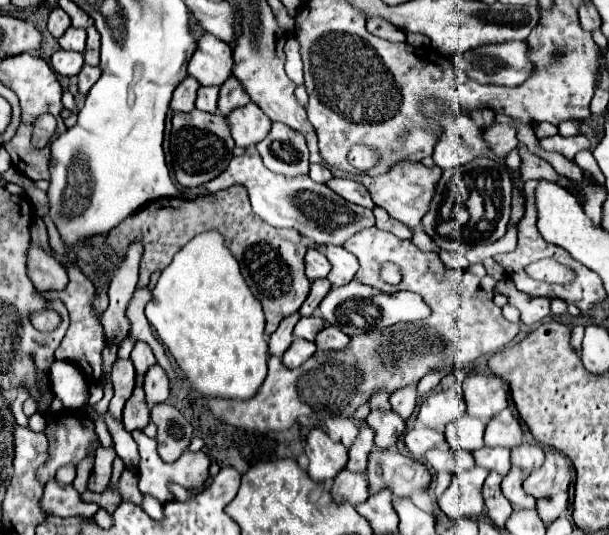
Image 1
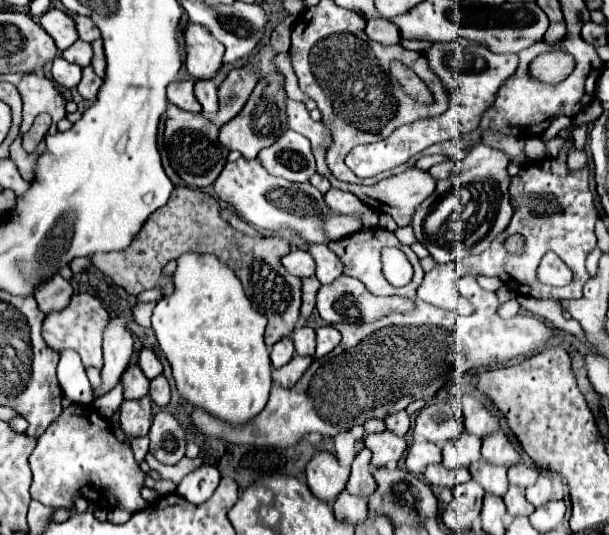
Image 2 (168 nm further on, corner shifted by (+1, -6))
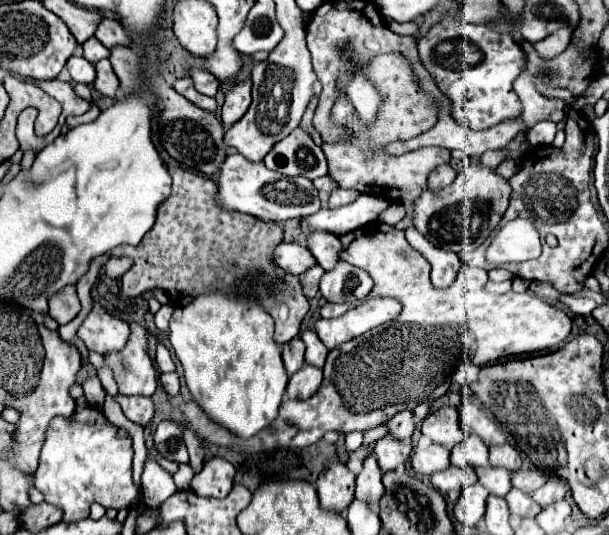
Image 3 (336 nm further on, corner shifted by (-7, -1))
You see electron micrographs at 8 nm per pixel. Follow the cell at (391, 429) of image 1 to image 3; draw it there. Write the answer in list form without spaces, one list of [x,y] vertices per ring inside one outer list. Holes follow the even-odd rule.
[[[390,435],[382,437],[376,441],[376,447],[374,447],[374,455],[378,459],[378,465],[380,469],[386,473],[386,471],[392,471],[396,469],[400,463],[404,463],[408,459],[412,451],[412,443],[410,441],[400,441],[400,439],[392,439]]]

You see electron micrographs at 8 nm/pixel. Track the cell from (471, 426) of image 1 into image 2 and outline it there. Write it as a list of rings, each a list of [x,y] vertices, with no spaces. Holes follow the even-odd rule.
[[[462,430],[458,438],[450,440],[442,450],[442,464],[446,468],[462,468],[480,460],[482,438]]]

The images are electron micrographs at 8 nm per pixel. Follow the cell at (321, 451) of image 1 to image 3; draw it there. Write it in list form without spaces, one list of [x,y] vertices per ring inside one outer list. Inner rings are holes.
[[[338,459],[328,461],[324,473],[320,473],[316,481],[320,505],[342,513],[354,499],[354,479],[356,475],[344,463]]]

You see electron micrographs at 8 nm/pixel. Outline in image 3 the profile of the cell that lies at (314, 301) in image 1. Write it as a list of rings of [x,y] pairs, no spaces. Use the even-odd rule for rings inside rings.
[[[314,265],[310,267],[308,271],[304,271],[300,275],[300,283],[302,283],[302,289],[304,289],[304,295],[308,299],[314,299],[316,293],[318,293],[318,283],[320,283],[320,277],[324,275],[324,269],[320,269],[320,265]]]

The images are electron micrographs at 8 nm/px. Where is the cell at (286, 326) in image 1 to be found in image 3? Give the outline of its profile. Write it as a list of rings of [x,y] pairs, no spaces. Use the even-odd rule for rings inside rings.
[[[294,337],[292,341],[288,341],[282,349],[282,361],[286,365],[288,375],[296,373],[302,365],[304,365],[304,343],[300,337]]]

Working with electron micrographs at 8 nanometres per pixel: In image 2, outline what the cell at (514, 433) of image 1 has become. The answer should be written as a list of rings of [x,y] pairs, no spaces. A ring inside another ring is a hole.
[[[498,430],[482,440],[482,458],[492,464],[512,466],[520,460],[520,454],[510,442],[510,438],[502,430]]]

